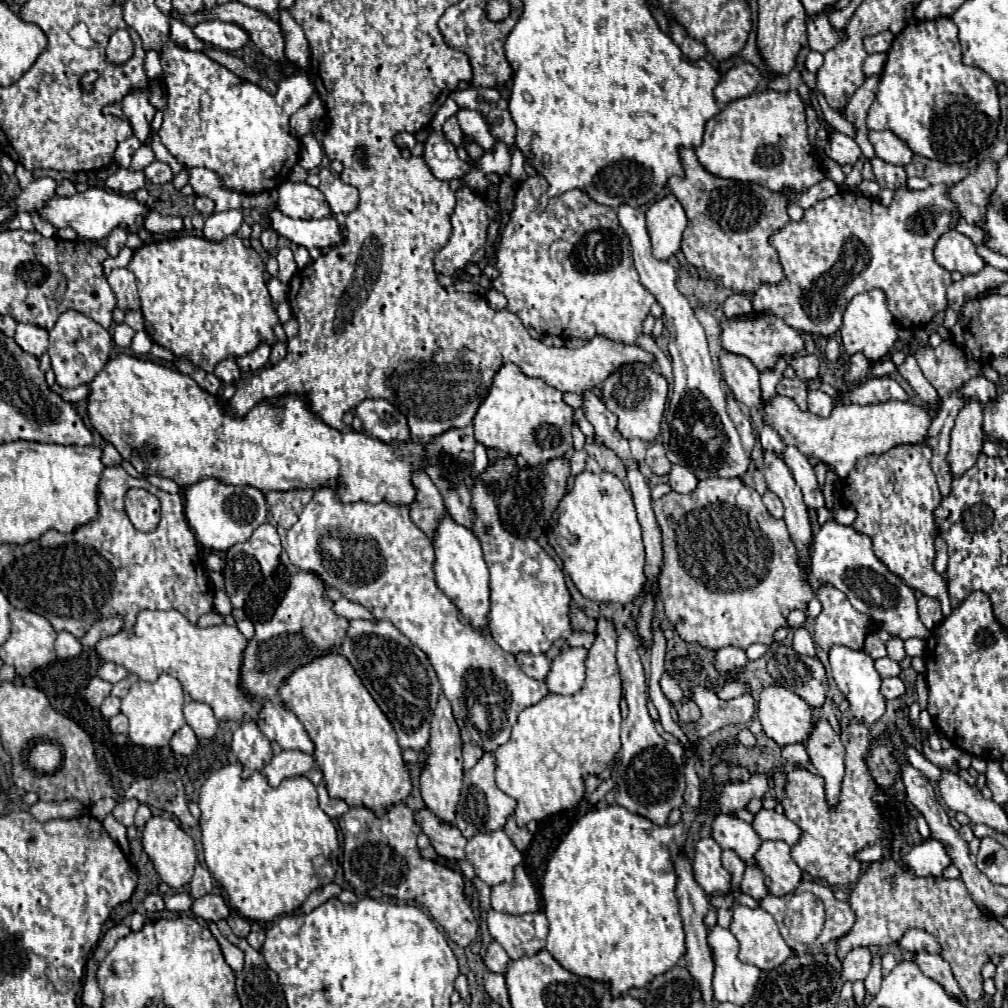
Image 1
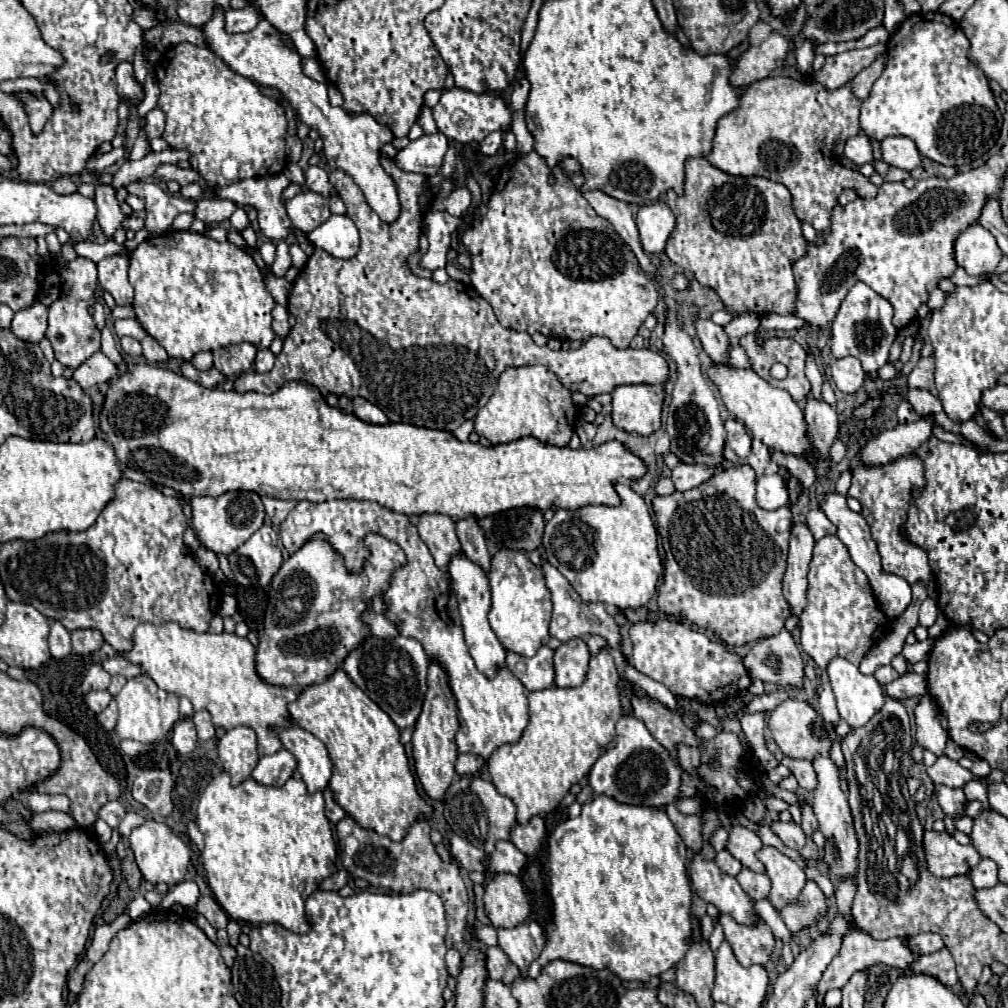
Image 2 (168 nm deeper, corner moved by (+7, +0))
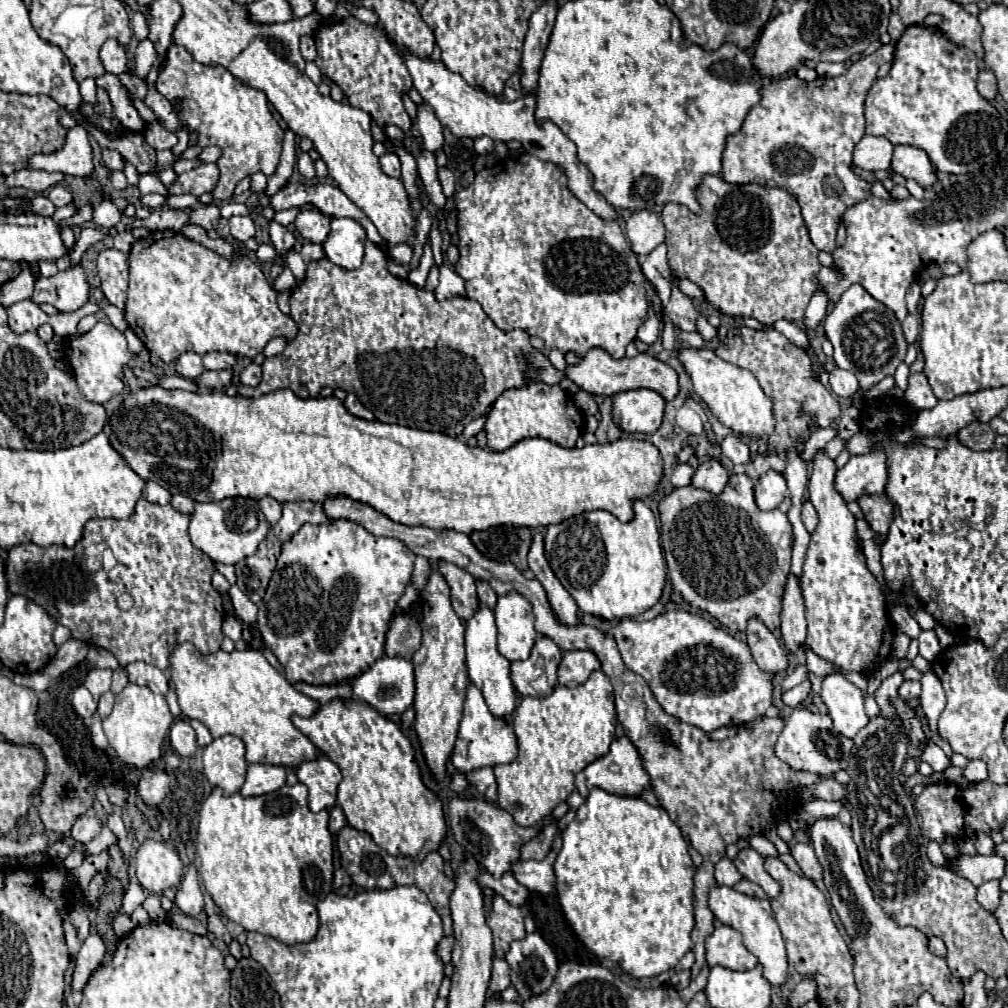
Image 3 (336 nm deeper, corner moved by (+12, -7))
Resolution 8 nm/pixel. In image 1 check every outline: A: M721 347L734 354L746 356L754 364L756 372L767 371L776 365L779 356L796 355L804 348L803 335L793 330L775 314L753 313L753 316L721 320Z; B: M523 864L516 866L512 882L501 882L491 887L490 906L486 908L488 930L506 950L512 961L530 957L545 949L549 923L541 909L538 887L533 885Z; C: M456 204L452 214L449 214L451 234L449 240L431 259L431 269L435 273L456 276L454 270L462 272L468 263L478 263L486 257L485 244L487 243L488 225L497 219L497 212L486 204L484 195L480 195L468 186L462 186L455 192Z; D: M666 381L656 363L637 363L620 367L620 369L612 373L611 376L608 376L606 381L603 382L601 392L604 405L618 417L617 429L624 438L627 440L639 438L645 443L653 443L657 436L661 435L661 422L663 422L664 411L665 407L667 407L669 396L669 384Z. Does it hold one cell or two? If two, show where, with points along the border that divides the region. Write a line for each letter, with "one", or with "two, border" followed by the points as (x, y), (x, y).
A: one
B: two, border (488, 907), (511, 914), (533, 912), (541, 909)
C: one
D: one

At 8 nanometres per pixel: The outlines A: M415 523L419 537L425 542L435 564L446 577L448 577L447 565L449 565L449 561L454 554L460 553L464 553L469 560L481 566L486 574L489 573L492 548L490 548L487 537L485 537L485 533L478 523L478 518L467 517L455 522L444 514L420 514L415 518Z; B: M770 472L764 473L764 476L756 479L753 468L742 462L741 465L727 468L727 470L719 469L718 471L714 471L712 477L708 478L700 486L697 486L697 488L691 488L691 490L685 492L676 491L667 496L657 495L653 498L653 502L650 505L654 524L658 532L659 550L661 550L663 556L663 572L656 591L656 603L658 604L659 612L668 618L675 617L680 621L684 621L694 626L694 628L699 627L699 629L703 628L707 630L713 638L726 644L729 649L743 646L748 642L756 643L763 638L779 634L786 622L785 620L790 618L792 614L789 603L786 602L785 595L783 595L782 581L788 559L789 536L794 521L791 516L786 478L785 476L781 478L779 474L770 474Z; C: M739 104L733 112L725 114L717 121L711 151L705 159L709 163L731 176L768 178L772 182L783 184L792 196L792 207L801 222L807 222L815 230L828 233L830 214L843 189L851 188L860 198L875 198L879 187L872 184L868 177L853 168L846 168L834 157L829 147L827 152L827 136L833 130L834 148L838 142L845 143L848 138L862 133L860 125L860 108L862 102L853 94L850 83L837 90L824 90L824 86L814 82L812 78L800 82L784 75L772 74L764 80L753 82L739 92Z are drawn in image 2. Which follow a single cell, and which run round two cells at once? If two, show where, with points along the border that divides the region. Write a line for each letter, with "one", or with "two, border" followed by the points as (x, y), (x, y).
A: two, border (455, 522), (454, 530), (462, 552)
B: two, border (756, 479), (755, 501), (761, 507), (771, 510), (782, 505), (789, 505)
C: one

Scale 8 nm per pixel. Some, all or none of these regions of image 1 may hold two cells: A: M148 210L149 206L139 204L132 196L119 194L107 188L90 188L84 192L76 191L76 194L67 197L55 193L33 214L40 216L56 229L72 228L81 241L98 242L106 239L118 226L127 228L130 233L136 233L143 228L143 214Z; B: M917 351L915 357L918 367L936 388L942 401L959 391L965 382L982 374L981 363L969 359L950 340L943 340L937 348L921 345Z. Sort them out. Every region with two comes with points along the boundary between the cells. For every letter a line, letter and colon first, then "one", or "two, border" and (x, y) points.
A: one
B: one

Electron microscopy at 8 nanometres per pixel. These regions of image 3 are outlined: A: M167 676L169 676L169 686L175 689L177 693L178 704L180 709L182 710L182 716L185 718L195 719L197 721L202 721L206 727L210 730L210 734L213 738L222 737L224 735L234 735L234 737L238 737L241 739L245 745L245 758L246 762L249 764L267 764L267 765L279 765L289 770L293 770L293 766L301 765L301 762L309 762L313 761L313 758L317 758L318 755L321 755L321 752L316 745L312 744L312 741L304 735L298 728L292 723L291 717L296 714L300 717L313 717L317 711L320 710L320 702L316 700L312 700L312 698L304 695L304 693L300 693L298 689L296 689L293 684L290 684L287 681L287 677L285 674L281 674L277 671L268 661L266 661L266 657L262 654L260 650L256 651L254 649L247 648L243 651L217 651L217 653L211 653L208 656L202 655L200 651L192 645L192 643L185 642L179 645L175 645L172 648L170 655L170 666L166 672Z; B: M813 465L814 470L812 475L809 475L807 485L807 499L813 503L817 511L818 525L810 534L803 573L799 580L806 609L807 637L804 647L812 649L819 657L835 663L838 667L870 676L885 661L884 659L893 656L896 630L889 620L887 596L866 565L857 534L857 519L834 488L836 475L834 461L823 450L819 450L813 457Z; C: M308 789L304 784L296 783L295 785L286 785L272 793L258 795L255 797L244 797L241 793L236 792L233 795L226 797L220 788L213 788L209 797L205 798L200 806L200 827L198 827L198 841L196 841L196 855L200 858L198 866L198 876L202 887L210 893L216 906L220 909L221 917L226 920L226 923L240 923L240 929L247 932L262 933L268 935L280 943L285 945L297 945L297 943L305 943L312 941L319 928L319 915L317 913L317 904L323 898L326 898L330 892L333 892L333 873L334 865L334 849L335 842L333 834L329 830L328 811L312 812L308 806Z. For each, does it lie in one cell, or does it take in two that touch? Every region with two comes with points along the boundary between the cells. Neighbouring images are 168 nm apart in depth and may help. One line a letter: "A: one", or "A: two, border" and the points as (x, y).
A: one
B: one
C: one

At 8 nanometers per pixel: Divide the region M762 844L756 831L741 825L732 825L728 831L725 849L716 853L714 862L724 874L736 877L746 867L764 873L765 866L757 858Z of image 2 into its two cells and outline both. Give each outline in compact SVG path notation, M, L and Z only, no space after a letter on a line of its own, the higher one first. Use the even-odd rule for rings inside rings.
M732 825L728 831L725 849L743 867L754 870L754 872L764 873L765 866L757 858L757 851L764 845L762 844L756 831L745 828L741 825Z
M727 849L716 853L714 862L724 874L729 874L729 876L733 877L736 877L736 874L744 868L741 862L737 861L736 858L727 852Z

